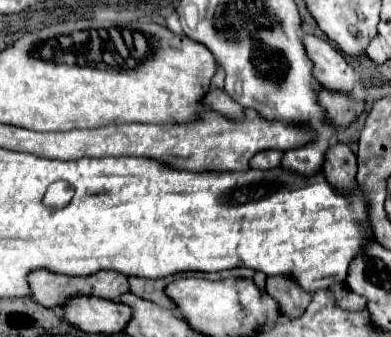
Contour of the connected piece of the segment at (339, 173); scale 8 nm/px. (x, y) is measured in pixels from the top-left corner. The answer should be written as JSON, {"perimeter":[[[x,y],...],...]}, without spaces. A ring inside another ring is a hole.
{"perimeter":[[[333,142],[325,152],[323,174],[327,180],[333,182],[335,188],[349,190],[351,186],[355,186],[357,156],[351,152],[351,148],[347,144]]]}

